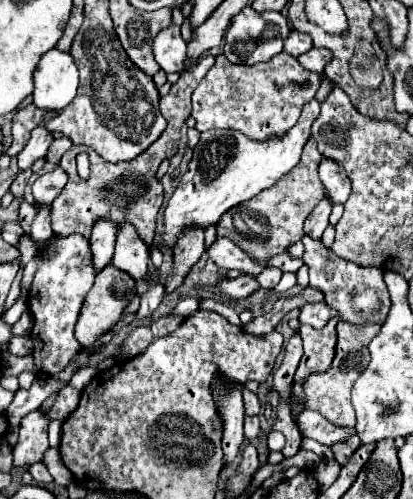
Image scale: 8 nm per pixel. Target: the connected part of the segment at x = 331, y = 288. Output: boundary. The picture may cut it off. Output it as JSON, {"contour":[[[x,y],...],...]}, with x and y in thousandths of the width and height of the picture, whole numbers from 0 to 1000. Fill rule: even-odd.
{"contour":[[[731,473],[731,489],[736,491],[731,521],[746,533],[751,573],[760,573],[760,577],[770,577],[770,581],[785,585],[789,609],[799,609],[804,617],[814,617],[823,625],[823,637],[828,641],[857,645],[857,649],[910,647],[925,651],[944,621],[944,607],[930,605],[947,605],[937,573],[930,569],[930,561],[925,561],[925,541],[920,537],[881,537],[881,533],[862,533],[857,525],[828,521],[828,517],[809,513],[804,501],[785,497],[775,481],[751,481],[751,473]],[[886,577],[910,585],[910,593],[920,597],[920,613],[910,617],[910,625],[901,625],[901,633],[891,633],[881,641],[881,629],[857,613],[857,601],[852,597],[862,593],[862,585],[886,581]]]}

